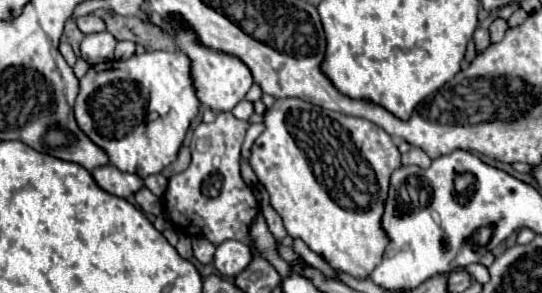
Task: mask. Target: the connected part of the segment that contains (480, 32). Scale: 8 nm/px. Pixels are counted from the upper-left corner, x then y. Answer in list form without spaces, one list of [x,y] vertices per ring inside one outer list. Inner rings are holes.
[[[477,28],[473,40],[475,40],[475,50],[477,50],[477,52],[483,52],[483,50],[491,44],[491,40],[489,40],[489,30],[485,30],[485,28]]]

